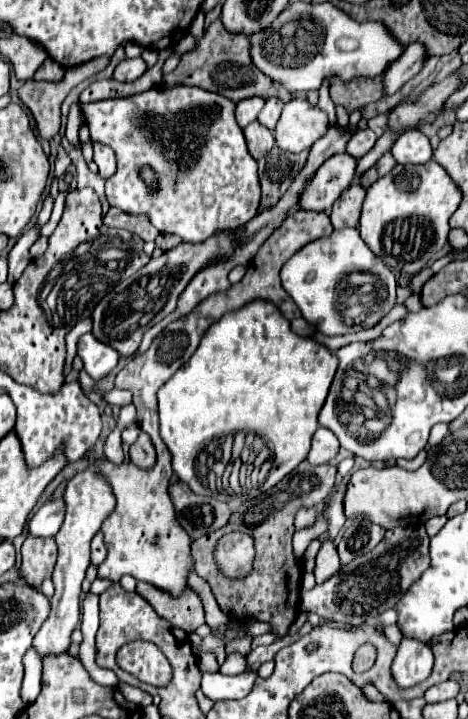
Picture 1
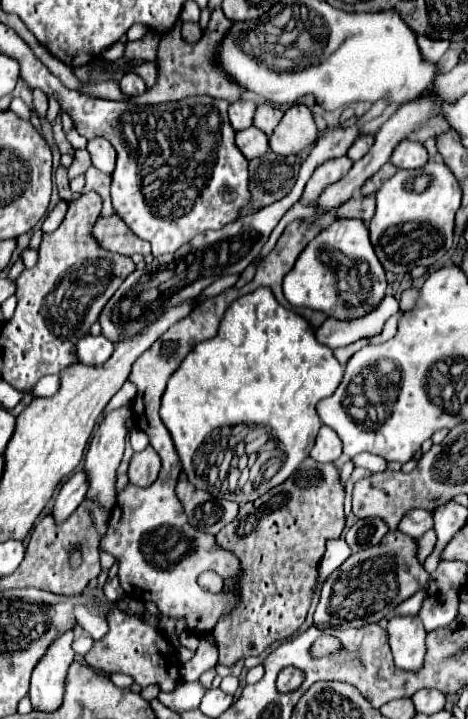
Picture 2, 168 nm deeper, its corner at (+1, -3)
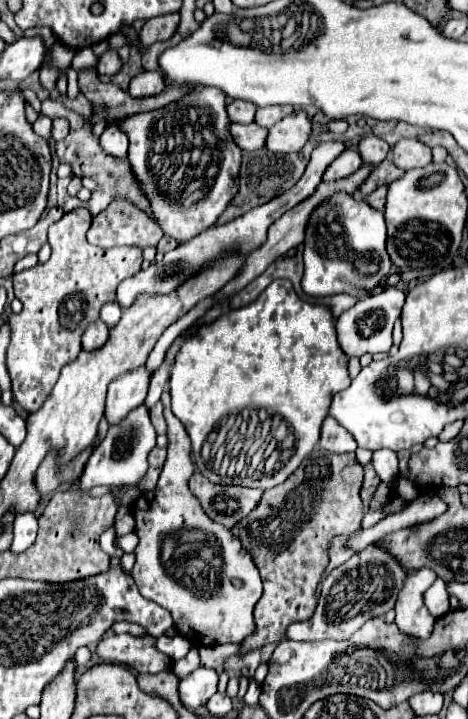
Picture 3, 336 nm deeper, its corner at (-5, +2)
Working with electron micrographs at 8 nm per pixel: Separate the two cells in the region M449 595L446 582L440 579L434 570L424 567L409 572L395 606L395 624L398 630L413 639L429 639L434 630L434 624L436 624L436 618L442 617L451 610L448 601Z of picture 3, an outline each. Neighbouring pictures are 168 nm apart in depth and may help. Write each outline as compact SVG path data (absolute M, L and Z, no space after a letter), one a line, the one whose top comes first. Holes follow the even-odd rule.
M426 567L409 572L406 577L395 606L395 624L404 635L424 640L432 634L436 618L424 605L423 594L438 578L434 570Z
M440 578L436 579L426 592L423 594L424 605L428 608L434 618L442 617L447 611L451 610L449 605L449 595L446 582Z

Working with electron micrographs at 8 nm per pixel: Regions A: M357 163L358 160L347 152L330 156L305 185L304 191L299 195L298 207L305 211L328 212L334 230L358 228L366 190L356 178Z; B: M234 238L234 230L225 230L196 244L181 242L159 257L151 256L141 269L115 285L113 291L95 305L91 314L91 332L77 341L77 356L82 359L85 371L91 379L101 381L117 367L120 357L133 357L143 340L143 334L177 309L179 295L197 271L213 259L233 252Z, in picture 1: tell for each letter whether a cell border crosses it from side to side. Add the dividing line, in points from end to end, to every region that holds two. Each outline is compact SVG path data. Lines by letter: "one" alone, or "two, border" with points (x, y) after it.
A: two, border (356, 179), (334, 201), (329, 212)
B: two, border (89, 332), (99, 340), (107, 343), (120, 356)

